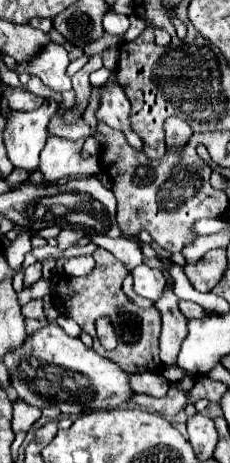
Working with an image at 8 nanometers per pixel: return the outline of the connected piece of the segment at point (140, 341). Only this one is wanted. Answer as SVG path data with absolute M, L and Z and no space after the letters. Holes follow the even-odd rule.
M97 248L93 252L95 258L95 268L87 276L65 276L65 282L71 290L67 296L57 296L59 298L59 310L63 316L75 320L83 332L87 332L93 338L93 350L101 354L103 358L115 362L125 370L127 374L141 374L141 372L151 372L159 368L159 334L161 334L161 312L157 308L153 310L143 310L137 308L121 290L121 282L127 278L129 270L105 248ZM107 316L111 318L119 344L113 352L107 352L97 336L95 336L95 320Z

